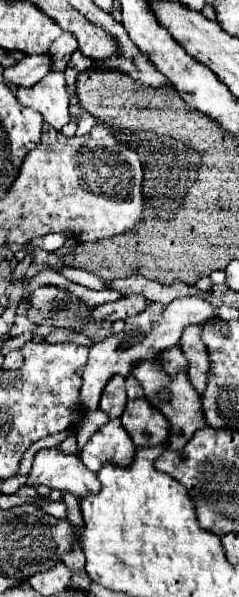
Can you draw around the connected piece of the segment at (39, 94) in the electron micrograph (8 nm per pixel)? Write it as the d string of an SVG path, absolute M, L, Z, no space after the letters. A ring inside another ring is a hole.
M62 72L48 74L48 78L40 80L36 86L16 88L16 98L20 104L38 110L44 122L56 130L62 130L62 126L70 122L70 112L68 112L70 96L66 92L66 82Z

